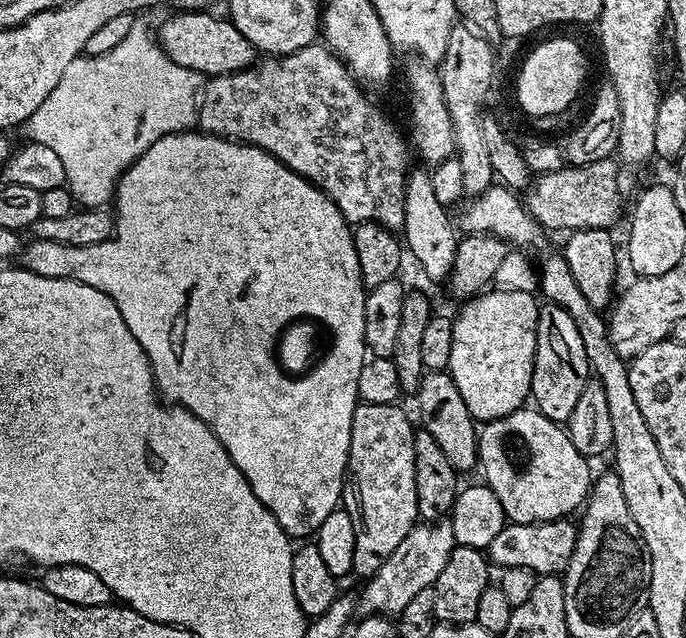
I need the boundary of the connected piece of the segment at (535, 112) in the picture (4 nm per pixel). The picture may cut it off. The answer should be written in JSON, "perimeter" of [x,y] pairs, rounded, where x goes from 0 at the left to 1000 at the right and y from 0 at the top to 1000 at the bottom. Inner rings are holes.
{"perimeter":[[[810,56],[806,63],[799,63],[794,69],[787,69],[764,94],[764,102],[758,107],[758,121],[752,125],[752,157],[758,161],[758,169],[771,185],[794,182],[796,179],[813,179],[825,172],[834,163],[841,161],[840,149],[845,144],[845,136],[851,132],[851,82],[834,63],[827,63],[822,56]]]}

